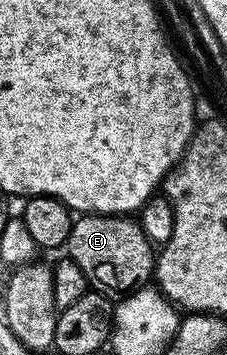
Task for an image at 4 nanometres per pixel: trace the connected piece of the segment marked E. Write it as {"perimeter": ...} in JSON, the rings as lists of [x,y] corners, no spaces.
{"perimeter":[[[99,214],[77,215],[73,219],[72,229],[68,235],[66,256],[67,259],[72,260],[79,266],[82,274],[86,274],[86,278],[97,289],[107,290],[109,293],[131,293],[133,290],[147,285],[154,276],[154,245],[146,238],[146,234],[141,230],[139,223],[124,214],[119,216],[101,216]]]}

